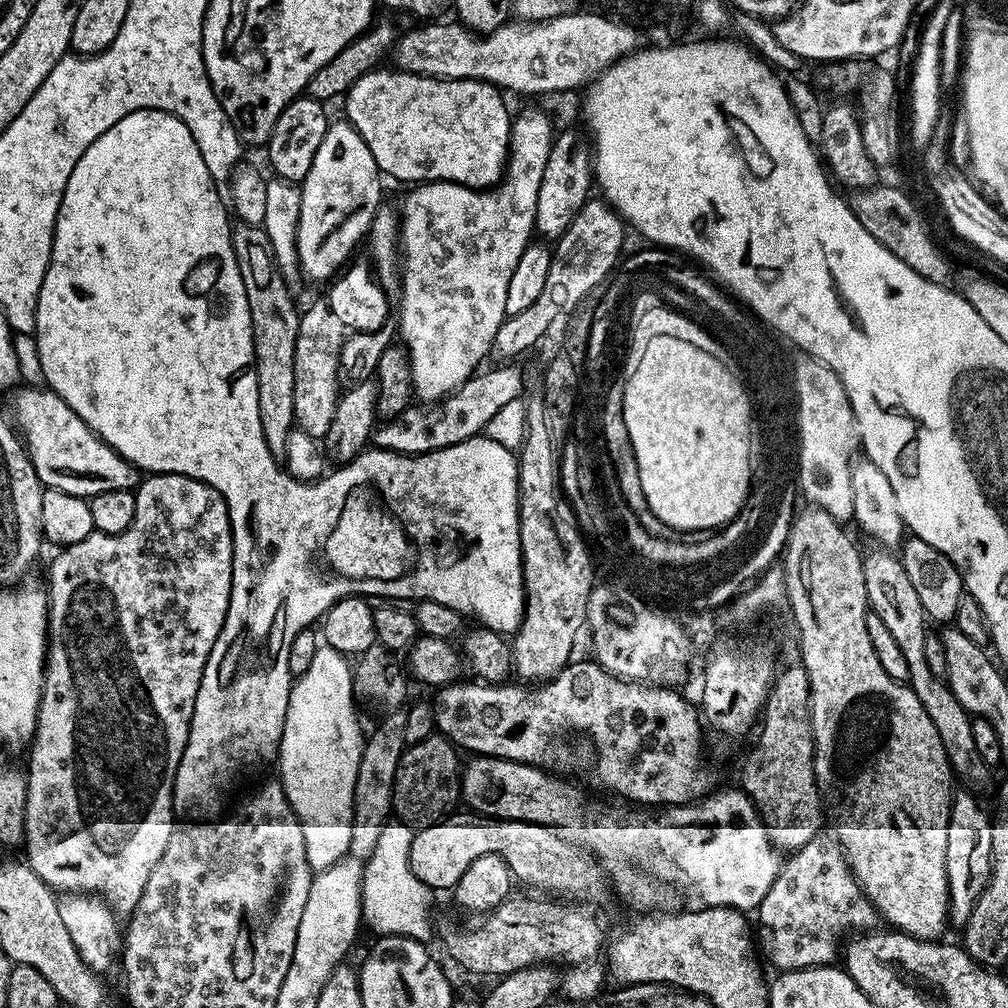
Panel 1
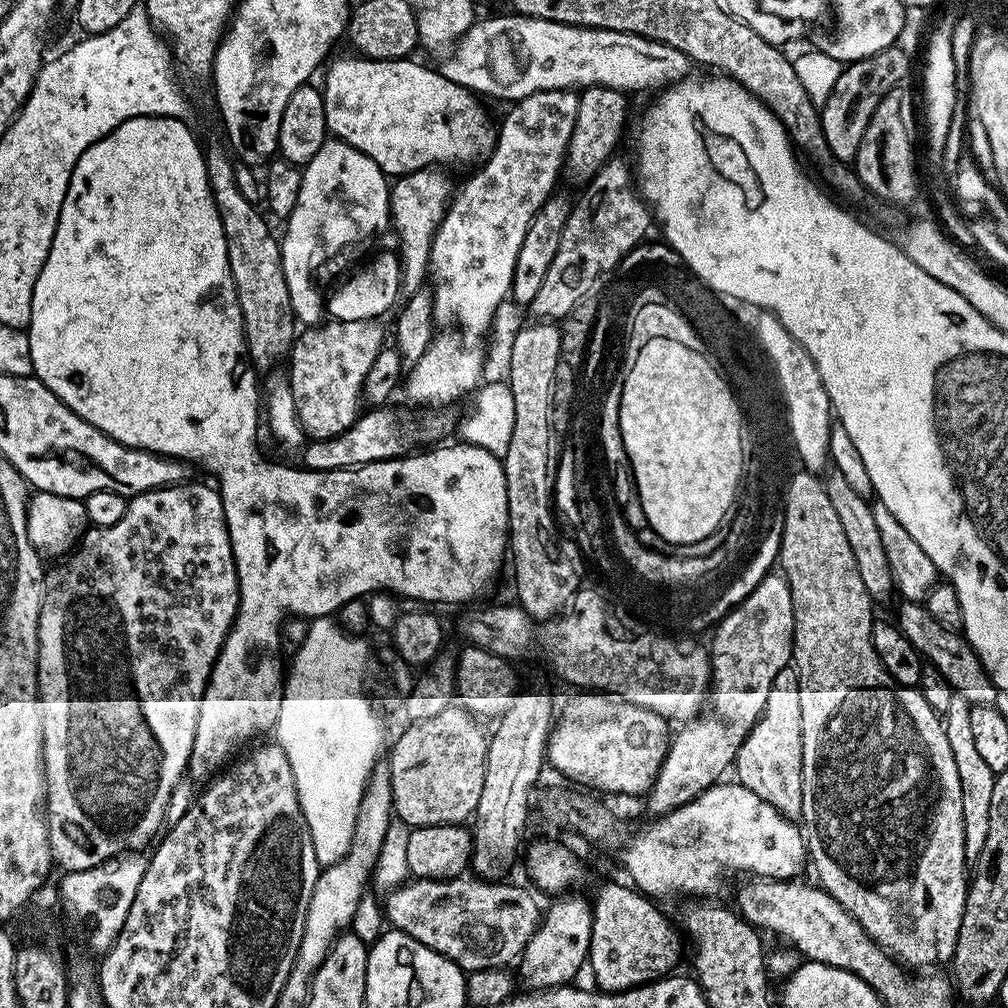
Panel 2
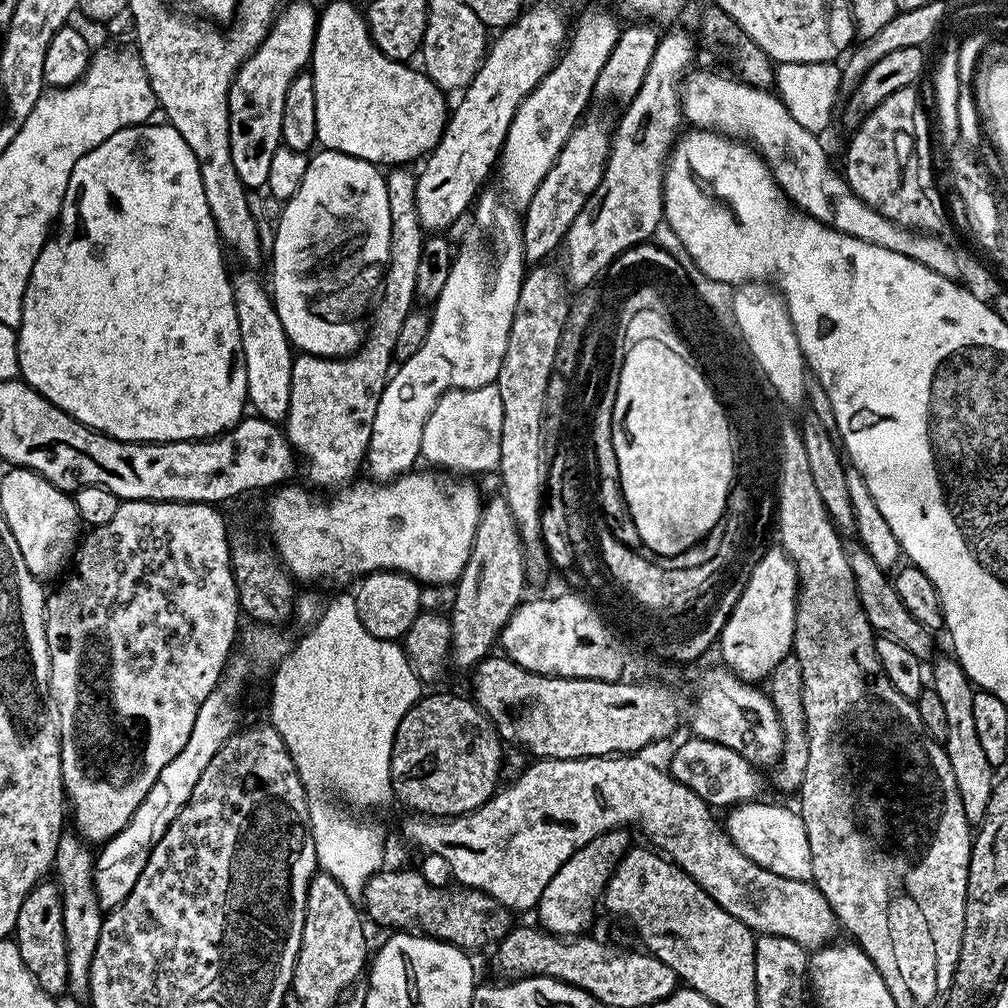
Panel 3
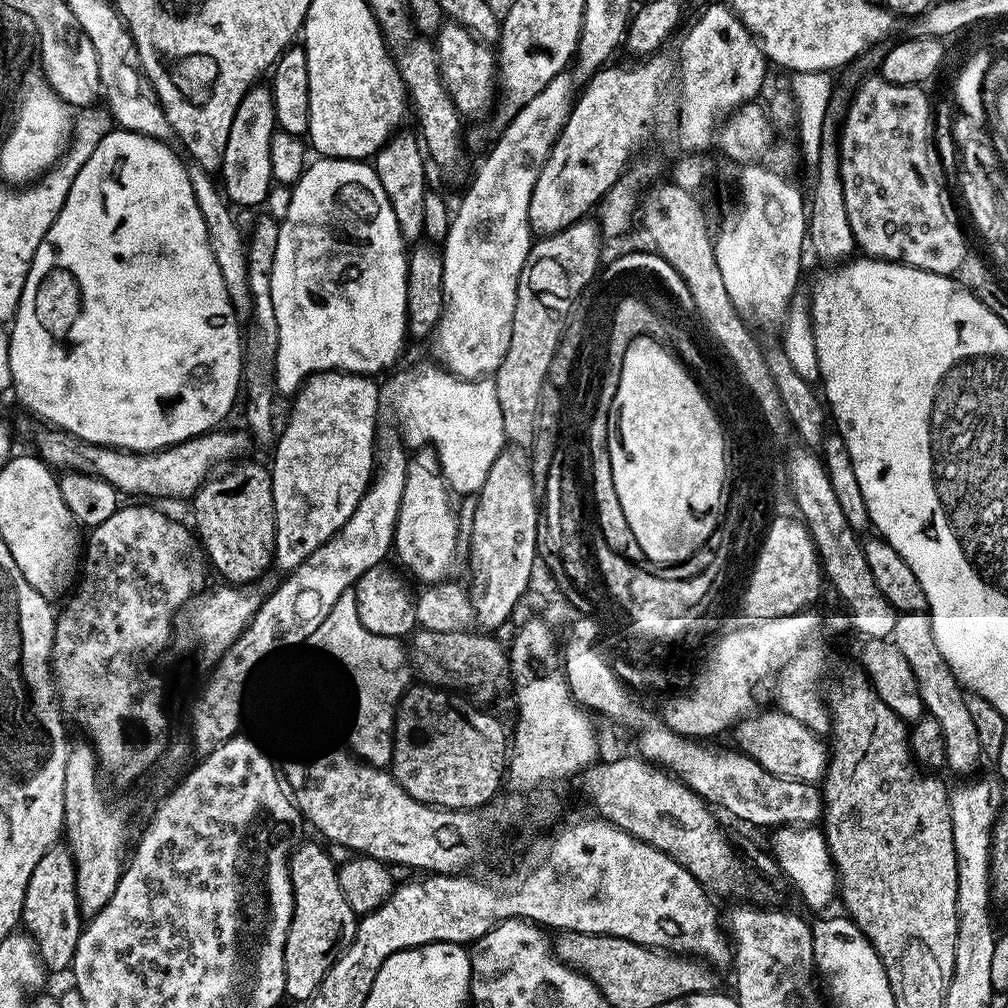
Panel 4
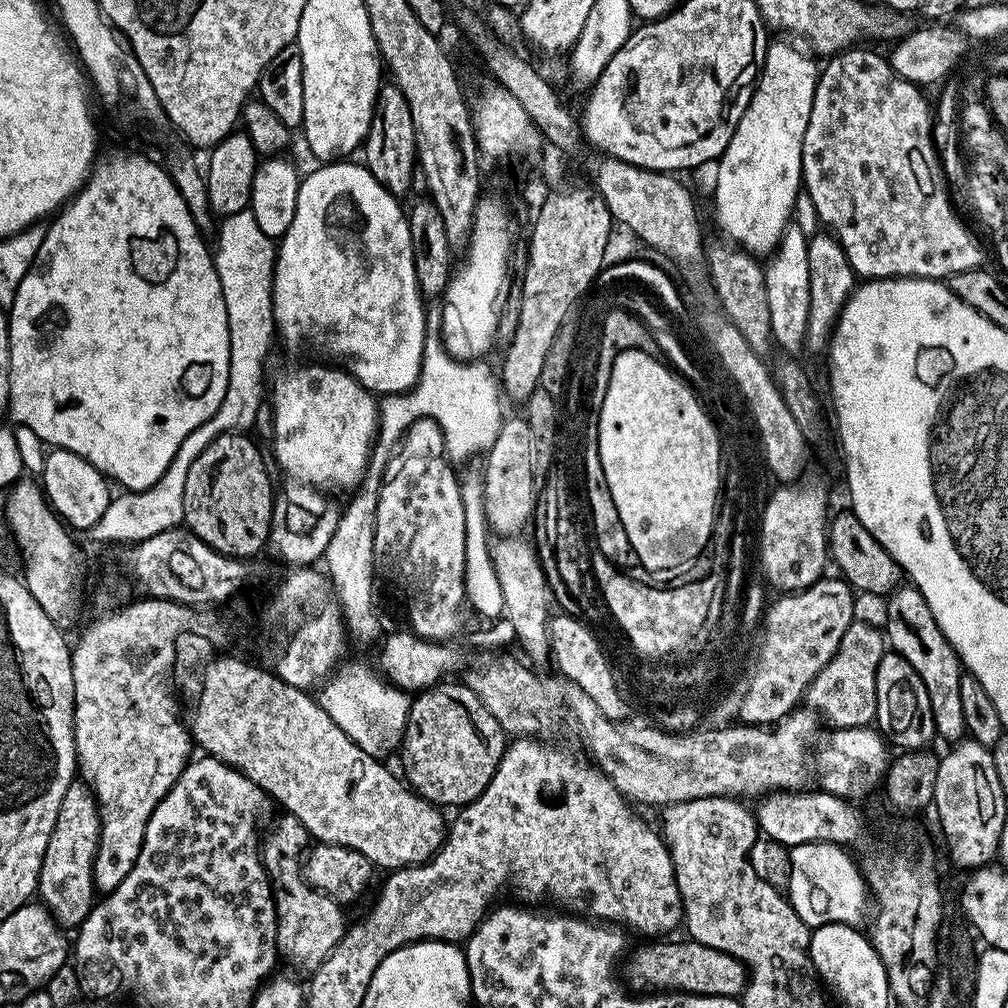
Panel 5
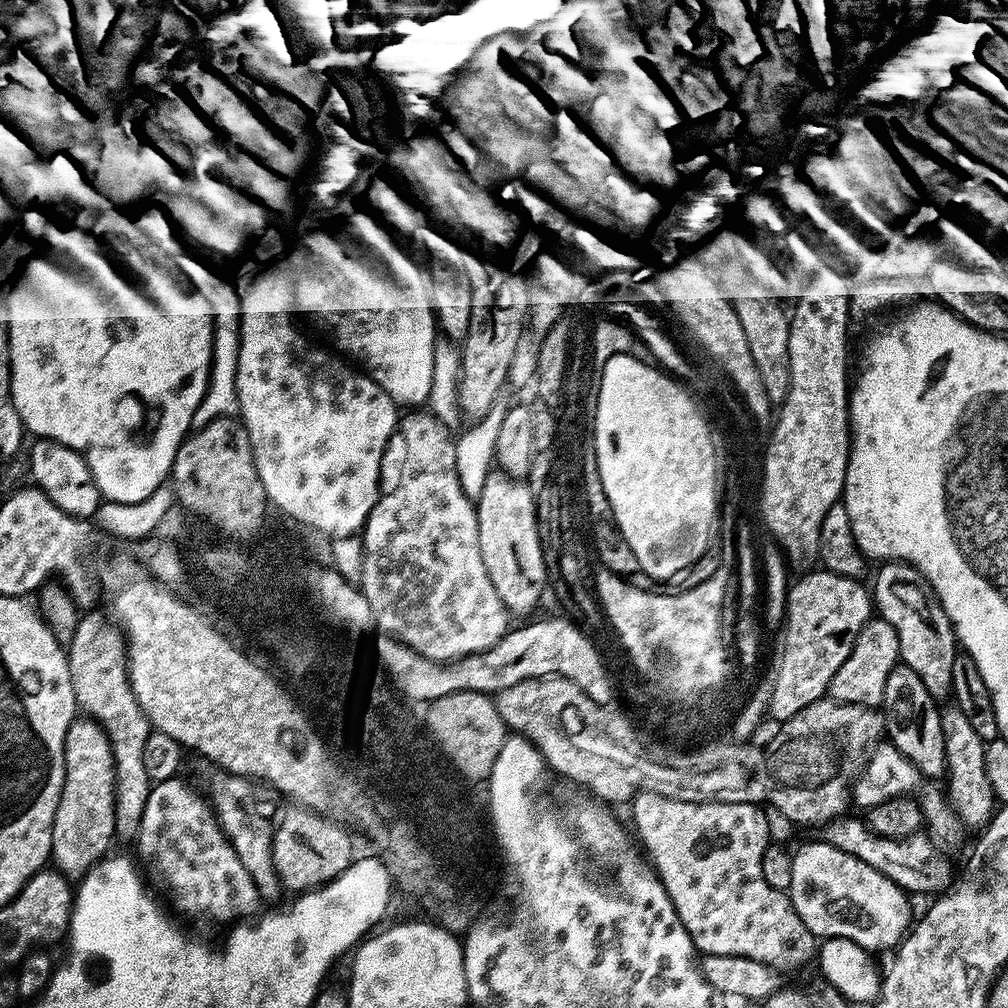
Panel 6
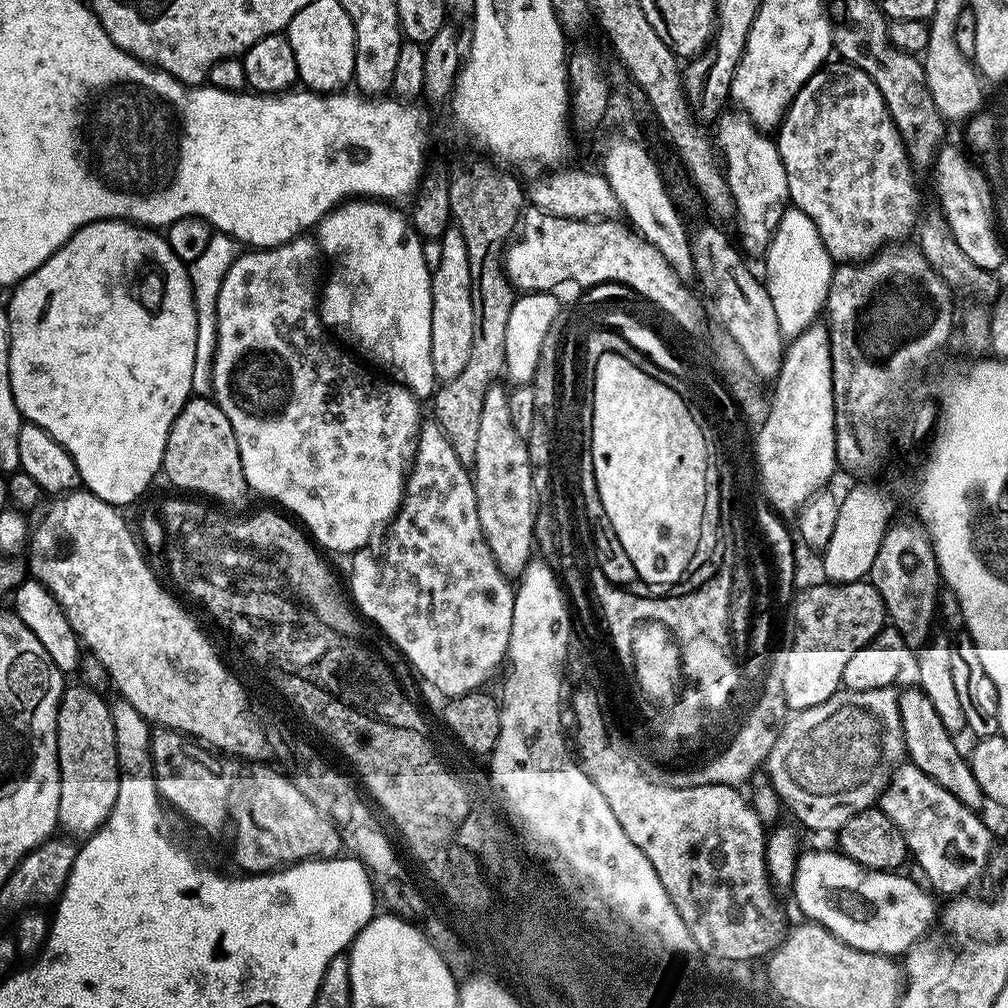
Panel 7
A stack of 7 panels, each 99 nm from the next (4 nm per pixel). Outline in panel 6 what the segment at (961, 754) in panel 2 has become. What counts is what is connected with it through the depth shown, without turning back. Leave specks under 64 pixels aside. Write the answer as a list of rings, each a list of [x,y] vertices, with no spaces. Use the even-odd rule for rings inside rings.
[[[884,562],[879,565],[874,588],[874,608],[878,616],[894,628],[898,636],[900,660],[922,678],[922,686],[930,690],[934,698],[952,696],[954,658],[958,654],[956,631],[936,592],[928,585],[928,579],[913,564],[907,562]]]

